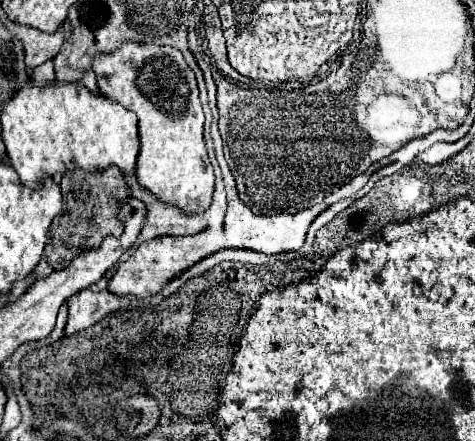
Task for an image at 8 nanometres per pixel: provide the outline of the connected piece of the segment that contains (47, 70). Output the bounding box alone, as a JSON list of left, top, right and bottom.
[32,60,55,87]

